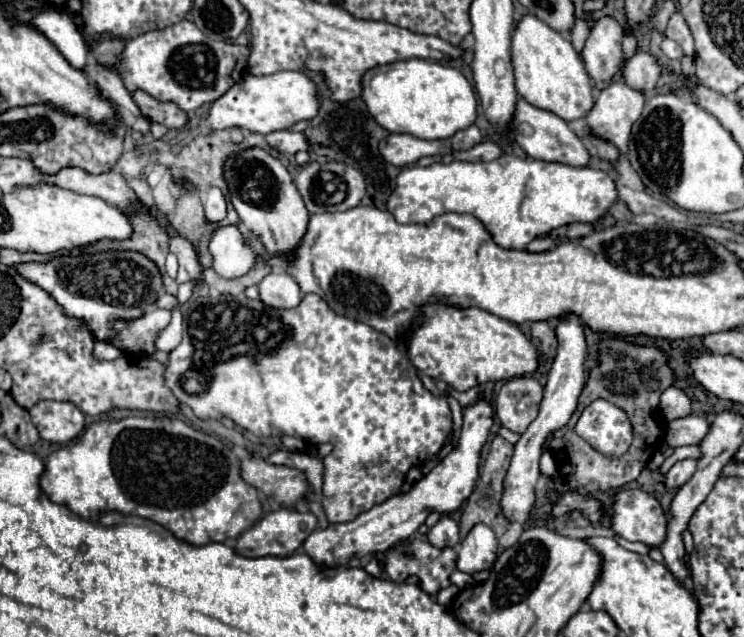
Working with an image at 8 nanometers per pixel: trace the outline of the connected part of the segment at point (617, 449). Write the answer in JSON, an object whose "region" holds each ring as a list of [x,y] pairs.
{"region":[[[598,399],[584,409],[576,423],[576,433],[596,451],[620,457],[632,443],[632,425],[622,409]]]}

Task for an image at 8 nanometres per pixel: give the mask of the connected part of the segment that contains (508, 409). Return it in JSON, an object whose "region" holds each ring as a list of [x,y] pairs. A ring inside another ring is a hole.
{"region":[[[516,377],[502,385],[496,395],[496,415],[500,423],[514,431],[524,433],[536,419],[542,401],[542,385],[534,377]]]}

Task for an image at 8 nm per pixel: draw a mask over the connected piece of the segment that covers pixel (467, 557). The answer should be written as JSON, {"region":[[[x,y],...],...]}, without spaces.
{"region":[[[476,525],[460,543],[456,567],[464,573],[478,573],[490,569],[498,555],[498,541],[490,527]]]}

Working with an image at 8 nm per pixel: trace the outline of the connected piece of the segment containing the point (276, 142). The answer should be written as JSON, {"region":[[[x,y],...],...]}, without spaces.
{"region":[[[274,131],[274,133],[268,133],[266,135],[266,141],[268,145],[282,153],[282,155],[294,155],[298,151],[304,151],[308,149],[308,143],[304,139],[302,133],[290,133],[290,131]]]}

